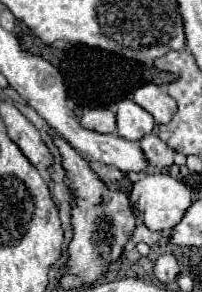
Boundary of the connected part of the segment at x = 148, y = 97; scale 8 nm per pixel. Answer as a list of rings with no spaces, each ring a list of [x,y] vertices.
[[[153,83],[139,87],[133,93],[133,101],[143,109],[147,109],[155,117],[155,123],[171,121],[171,117],[177,111],[175,99],[161,85],[153,85]]]

